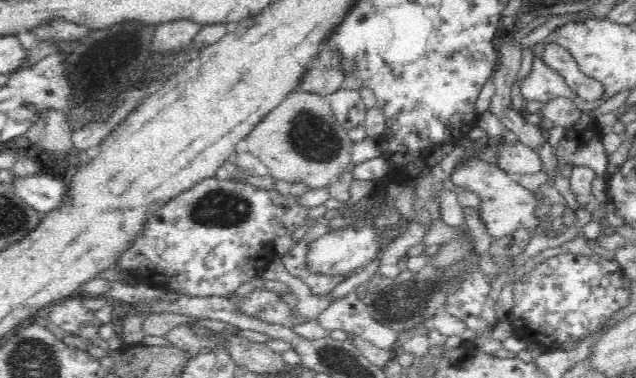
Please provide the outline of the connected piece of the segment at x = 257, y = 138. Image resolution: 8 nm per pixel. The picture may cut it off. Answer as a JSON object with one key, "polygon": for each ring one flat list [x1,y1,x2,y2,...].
{"polygon":[[295,91,286,95,286,98,271,110,241,143,240,151,250,152,263,162,269,174,276,180,281,179,289,183,304,183,310,188,322,188,332,185,342,172,351,167,352,146,347,130,339,125,337,118,331,111,331,106,327,98,322,95,307,92]]}

